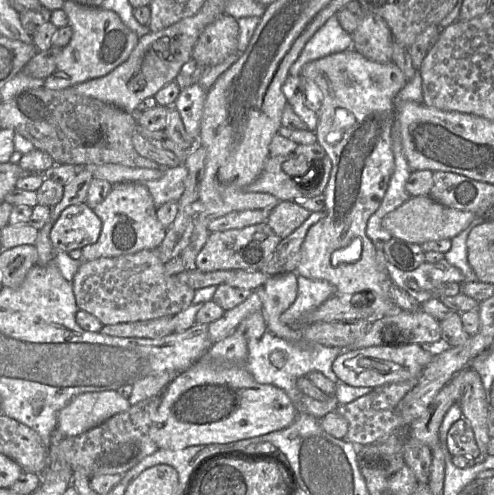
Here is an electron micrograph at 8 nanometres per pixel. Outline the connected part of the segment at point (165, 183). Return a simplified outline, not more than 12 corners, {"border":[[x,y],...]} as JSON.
{"border":[[163,169],[159,179],[143,183],[158,208],[179,201],[188,169]]}

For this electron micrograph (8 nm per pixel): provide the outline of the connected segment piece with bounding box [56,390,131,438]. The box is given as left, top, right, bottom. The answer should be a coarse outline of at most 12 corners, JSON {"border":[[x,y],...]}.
{"border":[[117,391],[84,393],[56,431],[80,435],[131,407]]}

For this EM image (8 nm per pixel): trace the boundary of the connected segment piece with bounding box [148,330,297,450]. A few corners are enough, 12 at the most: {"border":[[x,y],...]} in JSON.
{"border":[[235,330],[171,379],[158,449],[282,430],[287,394],[246,369]]}

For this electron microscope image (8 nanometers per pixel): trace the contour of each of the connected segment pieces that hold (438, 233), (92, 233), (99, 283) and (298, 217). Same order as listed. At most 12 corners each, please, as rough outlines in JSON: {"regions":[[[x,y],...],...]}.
{"regions":[[[430,195],[385,215],[393,237],[422,244],[452,239],[477,217]],[[85,203],[71,205],[50,240],[68,253],[97,242],[100,219]],[[157,249],[82,261],[77,307],[103,326],[174,316],[195,294]],[[279,201],[266,223],[284,239],[311,213],[295,201]]]}

